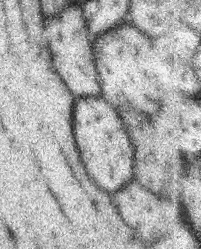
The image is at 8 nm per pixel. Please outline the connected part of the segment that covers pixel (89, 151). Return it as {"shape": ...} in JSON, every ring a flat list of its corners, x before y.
{"shape":[[77,96,73,105,73,135,89,179,103,191,113,193,133,179,134,149,117,109,102,96]]}

